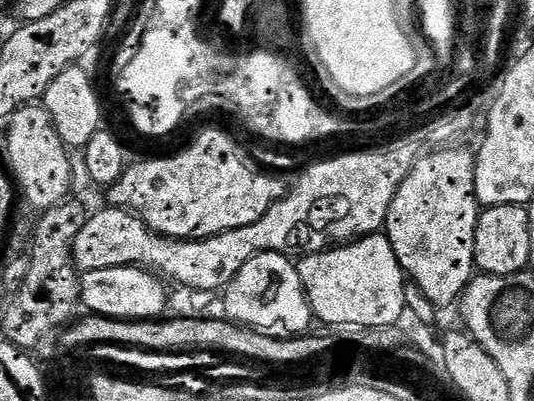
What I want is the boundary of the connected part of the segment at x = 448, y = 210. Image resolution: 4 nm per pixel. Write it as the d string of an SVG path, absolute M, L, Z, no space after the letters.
M439 148L420 157L401 188L397 188L397 196L393 196L385 227L387 239L393 244L393 252L404 275L417 283L421 292L438 308L451 306L454 302L456 305L477 270L475 233L481 207L475 195L475 154L472 151L451 149Z

